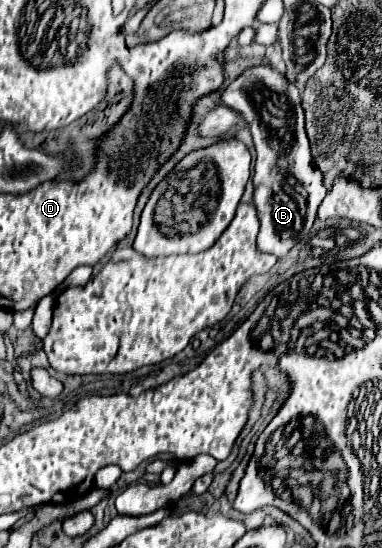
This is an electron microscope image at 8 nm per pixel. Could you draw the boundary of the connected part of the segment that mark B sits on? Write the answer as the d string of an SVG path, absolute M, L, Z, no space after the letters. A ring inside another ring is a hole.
M256 66L248 68L242 72L222 94L222 104L234 108L244 116L244 120L250 124L252 136L254 136L254 146L256 146L256 170L254 170L254 204L258 208L260 216L260 234L258 234L258 248L262 252L270 252L278 258L284 258L300 240L310 236L312 224L316 220L318 206L322 204L326 196L326 186L322 182L320 170L314 168L312 164L312 154L310 154L310 142L304 130L304 110L300 106L300 92L294 84L288 84L282 74L272 70L270 66ZM262 116L268 116L276 120L276 126L270 126L264 122Z

